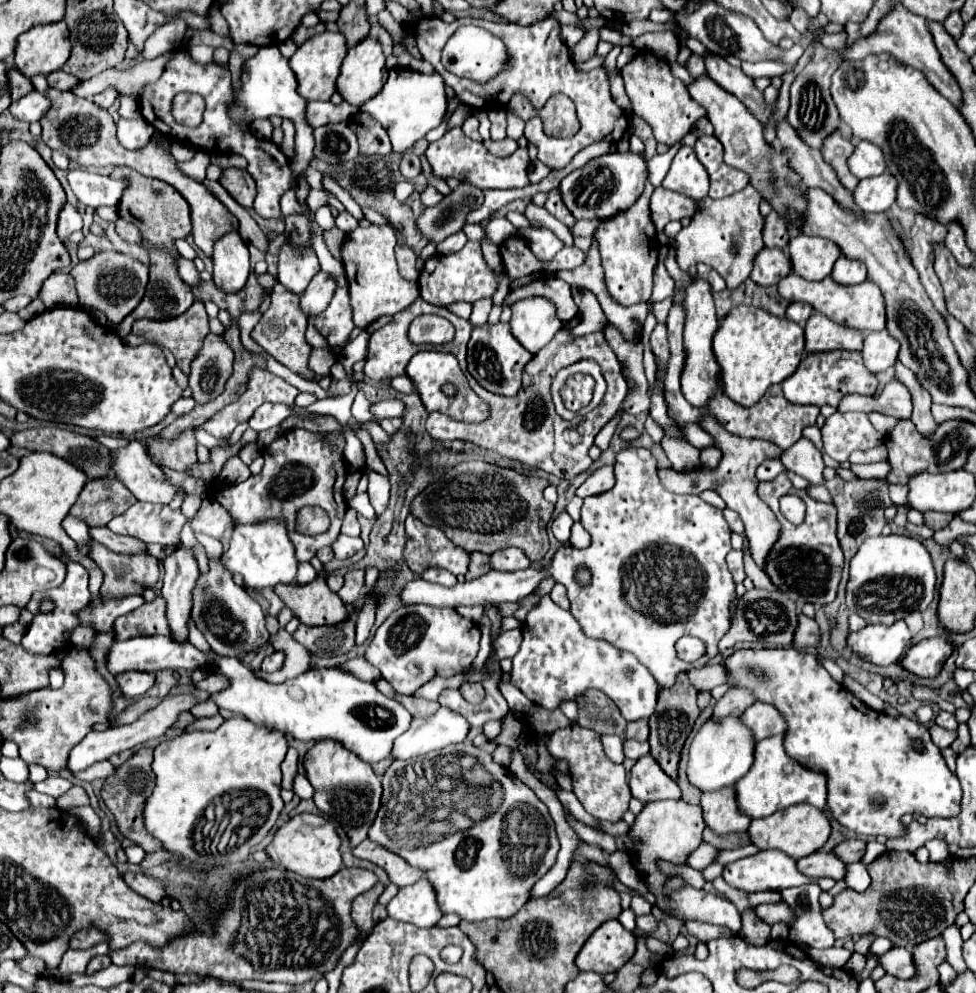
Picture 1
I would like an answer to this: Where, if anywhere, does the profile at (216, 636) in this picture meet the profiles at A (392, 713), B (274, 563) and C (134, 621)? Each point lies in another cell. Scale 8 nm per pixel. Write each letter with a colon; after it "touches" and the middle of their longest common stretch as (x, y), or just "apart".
A: touches (208, 643)
B: touches (226, 568)
C: apart

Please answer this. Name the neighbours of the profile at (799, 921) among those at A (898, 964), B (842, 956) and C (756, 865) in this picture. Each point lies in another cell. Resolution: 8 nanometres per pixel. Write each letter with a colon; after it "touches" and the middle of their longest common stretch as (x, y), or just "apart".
A: apart
B: touches (818, 948)
C: touches (801, 885)

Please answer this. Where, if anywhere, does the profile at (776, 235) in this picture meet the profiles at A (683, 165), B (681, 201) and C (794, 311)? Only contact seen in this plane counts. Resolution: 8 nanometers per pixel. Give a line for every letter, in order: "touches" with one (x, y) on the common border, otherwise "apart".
A: apart
B: apart
C: apart

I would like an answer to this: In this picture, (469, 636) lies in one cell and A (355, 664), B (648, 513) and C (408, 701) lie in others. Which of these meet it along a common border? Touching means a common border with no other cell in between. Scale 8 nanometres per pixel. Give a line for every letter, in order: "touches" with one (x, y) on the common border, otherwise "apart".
A: touches (374, 666)
B: touches (430, 605)
C: touches (404, 694)

